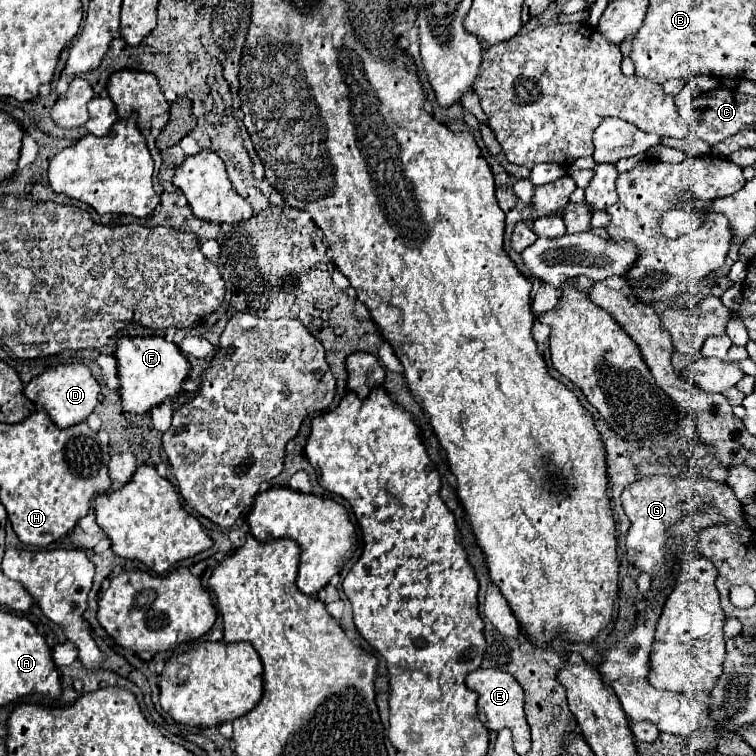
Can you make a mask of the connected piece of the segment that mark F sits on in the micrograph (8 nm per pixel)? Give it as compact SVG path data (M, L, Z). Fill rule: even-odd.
M115 336L117 340L117 376L119 376L119 396L125 412L145 414L153 406L163 404L167 398L177 398L181 384L187 378L191 366L181 354L179 346L167 342L163 336Z

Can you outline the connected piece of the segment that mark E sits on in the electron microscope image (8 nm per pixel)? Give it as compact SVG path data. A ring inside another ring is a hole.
M475 670L467 676L465 680L467 688L477 692L479 700L479 708L481 712L485 712L485 726L487 730L501 730L501 728L509 728L513 732L513 748L517 754L527 754L531 750L531 732L529 732L529 724L525 718L525 692L523 688L517 684L517 680L501 670Z

